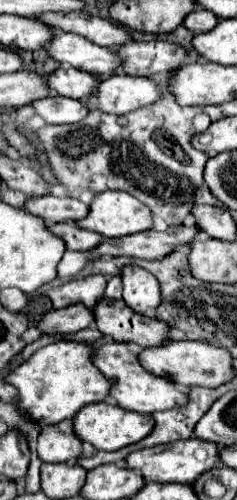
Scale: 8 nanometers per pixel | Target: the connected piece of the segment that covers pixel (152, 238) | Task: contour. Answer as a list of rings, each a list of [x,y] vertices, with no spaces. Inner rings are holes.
[[[178,225],[178,227],[168,227],[166,231],[142,231],[134,235],[126,235],[120,239],[102,239],[102,243],[94,249],[96,257],[102,255],[126,255],[126,257],[138,257],[138,259],[148,259],[148,261],[158,261],[170,255],[178,245],[192,243],[194,237],[198,237],[202,231],[192,225]]]

